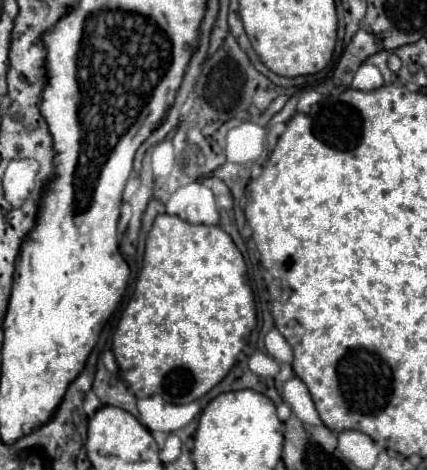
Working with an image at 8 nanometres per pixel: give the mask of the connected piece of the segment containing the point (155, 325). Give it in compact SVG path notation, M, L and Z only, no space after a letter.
M158 215L146 239L146 251L134 295L114 331L112 351L120 375L136 397L164 395L168 403L192 403L218 385L234 367L256 325L256 305L246 279L246 263L232 237L218 225L192 225L176 215Z

